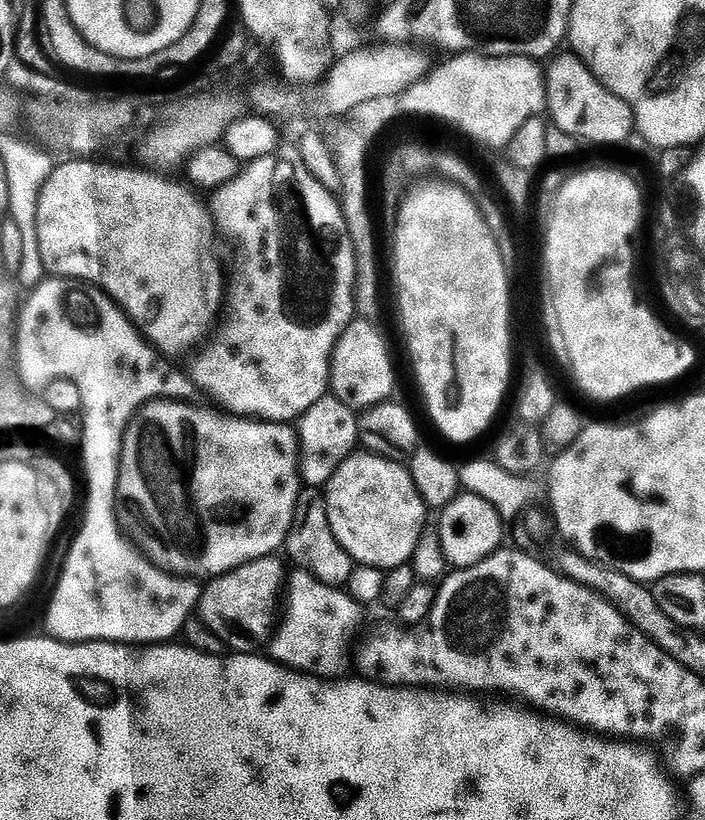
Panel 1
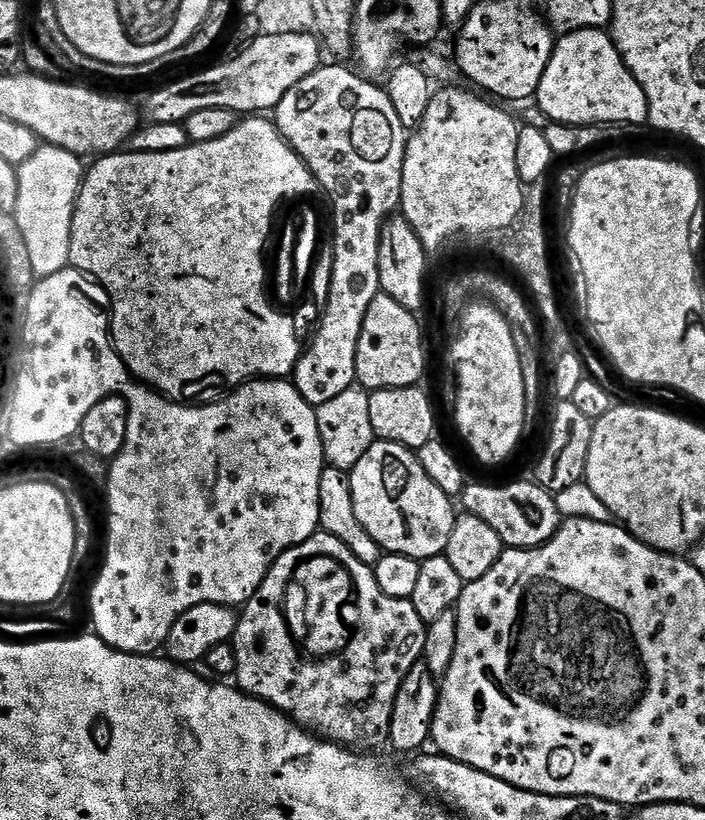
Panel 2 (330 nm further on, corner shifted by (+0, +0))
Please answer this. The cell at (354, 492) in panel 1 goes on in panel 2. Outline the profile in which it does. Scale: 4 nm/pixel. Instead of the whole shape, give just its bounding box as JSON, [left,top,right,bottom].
[348,440,458,561]

